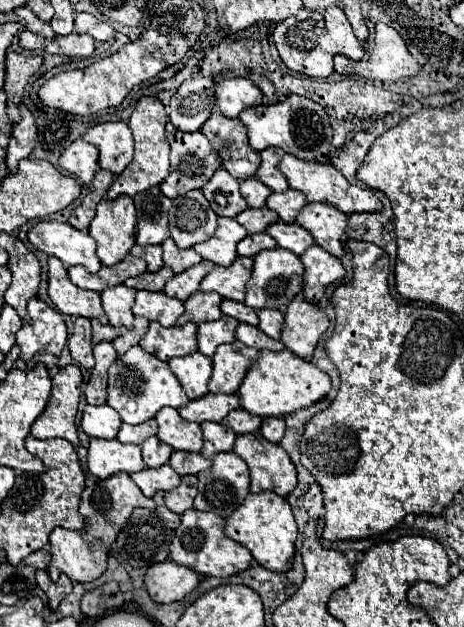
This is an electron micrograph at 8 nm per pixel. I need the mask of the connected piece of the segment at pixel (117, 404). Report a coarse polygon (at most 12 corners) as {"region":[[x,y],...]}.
{"region":[[131,347],[109,367],[107,405],[137,425],[189,399],[165,361]]}

